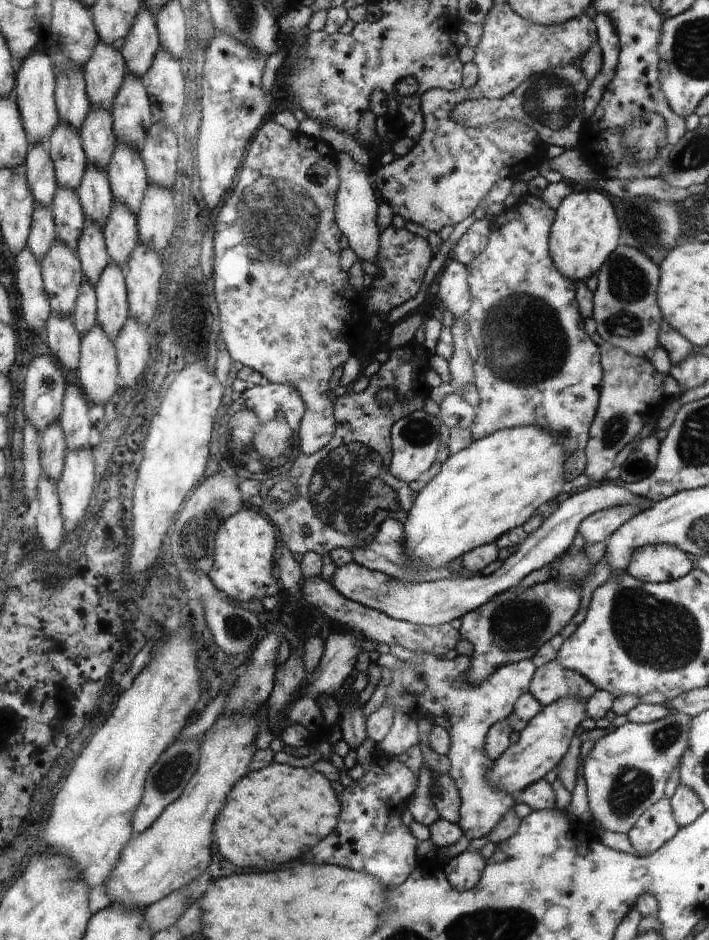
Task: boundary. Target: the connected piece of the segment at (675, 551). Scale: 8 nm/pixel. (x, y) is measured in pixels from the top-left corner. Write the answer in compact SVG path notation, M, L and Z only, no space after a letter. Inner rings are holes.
M660 543L637 548L625 570L641 581L665 583L688 575L692 562L682 549Z

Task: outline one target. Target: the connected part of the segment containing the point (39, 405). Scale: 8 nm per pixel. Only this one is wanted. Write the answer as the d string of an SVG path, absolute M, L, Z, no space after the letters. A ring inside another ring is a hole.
M49 356L33 358L22 383L25 418L39 433L48 425L56 423L63 409L64 393L66 392L64 386L67 386L66 378L64 378L62 367L58 366L54 360L56 358Z

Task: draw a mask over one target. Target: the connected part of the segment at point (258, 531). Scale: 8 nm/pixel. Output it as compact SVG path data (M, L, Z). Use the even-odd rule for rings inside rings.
M245 506L221 523L213 546L213 565L207 575L218 591L244 602L269 595L268 588L278 582L276 576L270 574L276 552L276 532L264 516Z

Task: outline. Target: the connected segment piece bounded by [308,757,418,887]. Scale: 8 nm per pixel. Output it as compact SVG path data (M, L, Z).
M392 757L386 764L378 764L371 768L361 780L354 785L346 787L339 794L342 803L342 812L336 830L322 839L316 846L312 847L308 860L316 864L331 864L351 869L358 869L369 872L384 882L386 887L399 885L405 882L412 874L414 860L416 860L416 838L410 834L407 826L402 824L402 814L406 812L406 800L411 798L412 792L416 790L418 778L398 762L396 757Z

